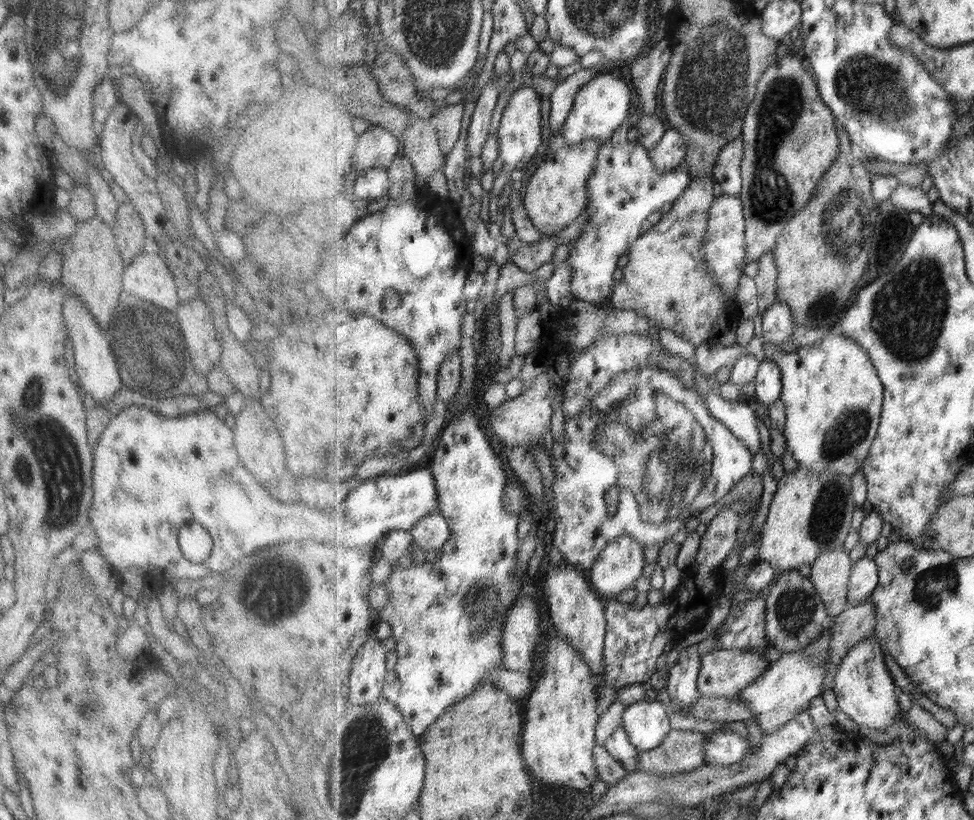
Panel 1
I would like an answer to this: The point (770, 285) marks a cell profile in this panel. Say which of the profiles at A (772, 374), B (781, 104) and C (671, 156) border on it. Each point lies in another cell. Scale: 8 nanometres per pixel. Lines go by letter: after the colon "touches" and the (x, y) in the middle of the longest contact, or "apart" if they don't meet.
A: apart
B: touches (764, 254)
C: apart

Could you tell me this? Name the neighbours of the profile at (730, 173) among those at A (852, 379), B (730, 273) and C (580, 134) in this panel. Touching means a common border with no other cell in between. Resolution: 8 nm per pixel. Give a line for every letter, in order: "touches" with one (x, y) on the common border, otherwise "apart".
A: apart
B: touches (731, 195)
C: apart

